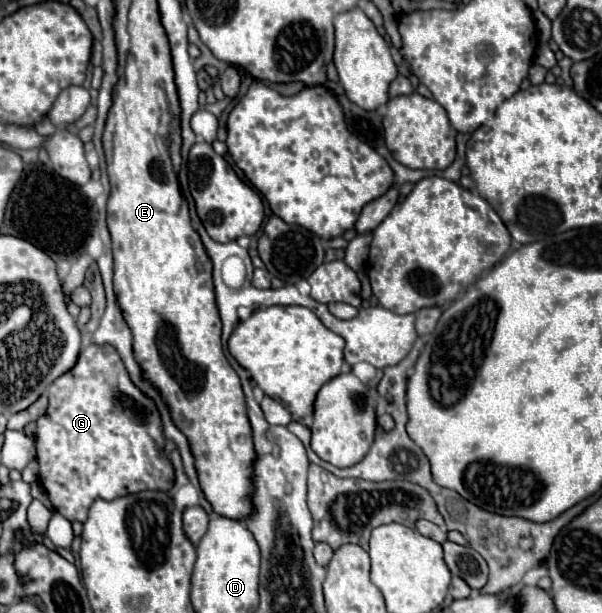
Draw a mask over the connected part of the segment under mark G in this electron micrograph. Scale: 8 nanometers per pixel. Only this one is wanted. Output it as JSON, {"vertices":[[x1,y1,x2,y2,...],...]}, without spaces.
{"vertices":[[91,343,89,347,85,347,79,355,79,361,77,365,67,371,65,375,61,375,59,379,55,379,49,389,49,407,47,407,47,413,41,415,37,419,37,433,35,433,35,449,37,449,37,463,39,463,39,483,43,485,43,489,47,491,53,507,57,513,61,513,65,519,69,521,85,521,87,519,87,511,91,507,91,503,101,497,101,499,115,499,115,497,121,497,121,495,127,495,127,493,137,493,137,491,143,491,143,489,161,489,161,491,169,491,173,489,175,485,175,469,171,465,171,461,165,461,161,455,163,455,163,447,165,447,165,435,163,435,163,421,161,421,161,415,155,407,155,401,153,399,147,399,147,395,143,395,143,391,139,391,139,387,131,381,131,377,127,375,127,369,123,367,123,359,121,355,115,351,115,347,111,345,95,345]]}

